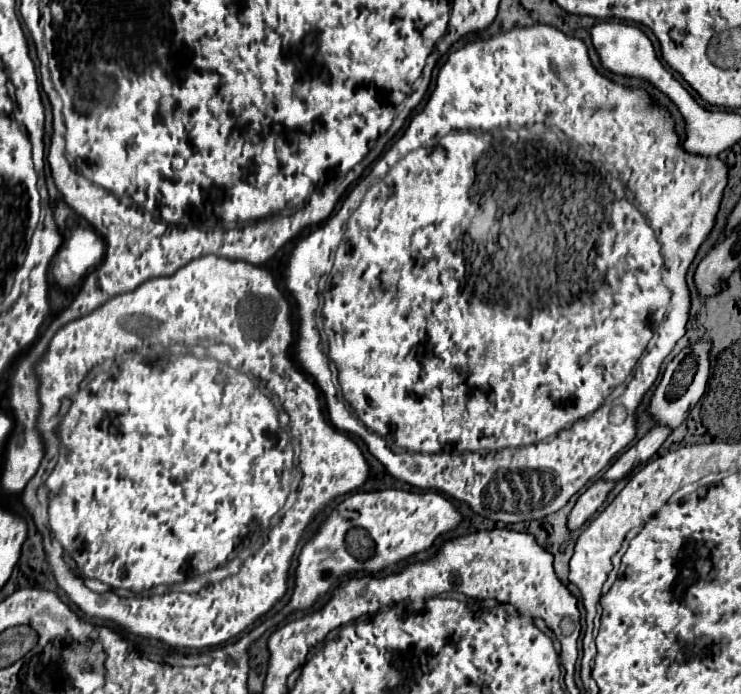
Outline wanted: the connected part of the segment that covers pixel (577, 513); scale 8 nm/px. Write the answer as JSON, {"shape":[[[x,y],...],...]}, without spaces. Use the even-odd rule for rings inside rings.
{"shape":[[[597,481],[593,483],[575,503],[575,507],[571,509],[569,517],[567,517],[567,529],[569,531],[577,531],[579,527],[583,527],[583,523],[597,511],[597,507],[605,501],[607,493],[613,489],[613,483],[605,483],[605,481]]]}

